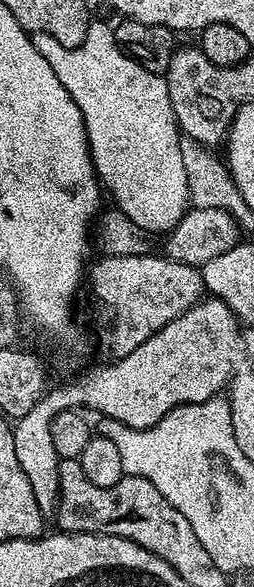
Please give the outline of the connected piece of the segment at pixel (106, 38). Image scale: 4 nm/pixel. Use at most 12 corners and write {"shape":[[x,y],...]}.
{"shape":[[93,20],[31,34],[115,208],[153,235],[190,208],[168,82]]}

